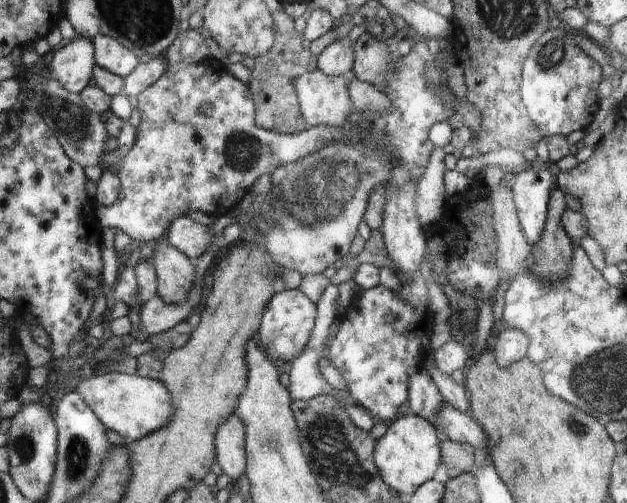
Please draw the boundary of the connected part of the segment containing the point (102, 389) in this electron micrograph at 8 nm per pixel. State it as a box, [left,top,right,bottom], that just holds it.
[75,374,173,441]

